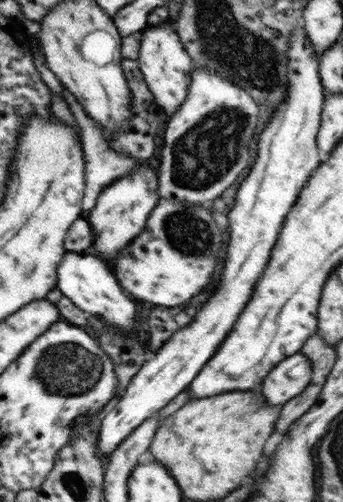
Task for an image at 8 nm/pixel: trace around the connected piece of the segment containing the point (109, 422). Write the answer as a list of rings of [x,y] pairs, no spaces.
[[[297,26],[293,35],[289,39],[289,50],[286,51],[288,65],[290,68],[290,82],[287,86],[286,98],[278,105],[271,117],[264,124],[263,131],[257,137],[257,159],[251,167],[251,171],[241,182],[235,198],[234,206],[229,213],[229,233],[227,234],[227,253],[225,263],[221,273],[221,281],[215,289],[215,293],[209,297],[209,301],[201,307],[201,311],[195,315],[187,327],[176,331],[160,348],[158,352],[152,353],[148,360],[141,366],[141,369],[130,379],[129,385],[122,392],[119,401],[116,402],[112,411],[98,425],[97,449],[107,461],[108,457],[115,451],[122,442],[125,442],[130,435],[142,426],[147,419],[157,415],[162,407],[171,403],[171,399],[179,393],[185,391],[185,387],[193,381],[193,377],[201,371],[201,367],[215,355],[219,345],[232,333],[236,322],[247,309],[251,302],[257,283],[267,270],[268,262],[273,254],[274,246],[278,241],[282,231],[282,226],[305,187],[305,181],[309,179],[311,171],[319,167],[319,151],[315,145],[318,139],[319,121],[322,121],[321,109],[325,109],[323,103],[323,84],[321,79],[321,67],[317,59],[316,47],[303,26]]]

